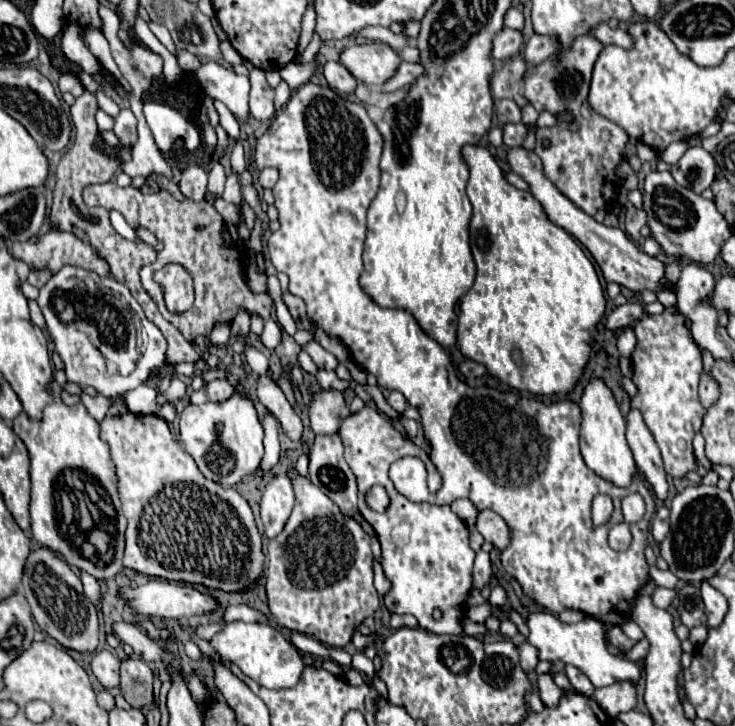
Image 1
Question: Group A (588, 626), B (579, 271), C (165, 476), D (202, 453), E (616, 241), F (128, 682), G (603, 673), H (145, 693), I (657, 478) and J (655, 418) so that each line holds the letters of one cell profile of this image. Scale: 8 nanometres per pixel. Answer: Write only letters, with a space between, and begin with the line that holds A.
A G
B
C
D
E
F H
I
J

